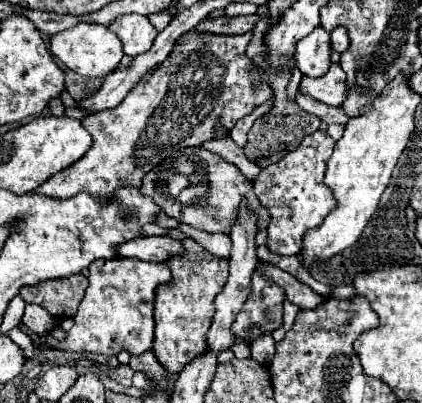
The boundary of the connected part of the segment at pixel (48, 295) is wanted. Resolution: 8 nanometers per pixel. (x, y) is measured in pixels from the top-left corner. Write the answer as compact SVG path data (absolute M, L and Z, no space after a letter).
M75 274L73 278L59 278L55 282L41 282L39 286L25 286L21 298L27 304L37 304L45 308L51 316L75 316L77 306L85 294L87 278Z

